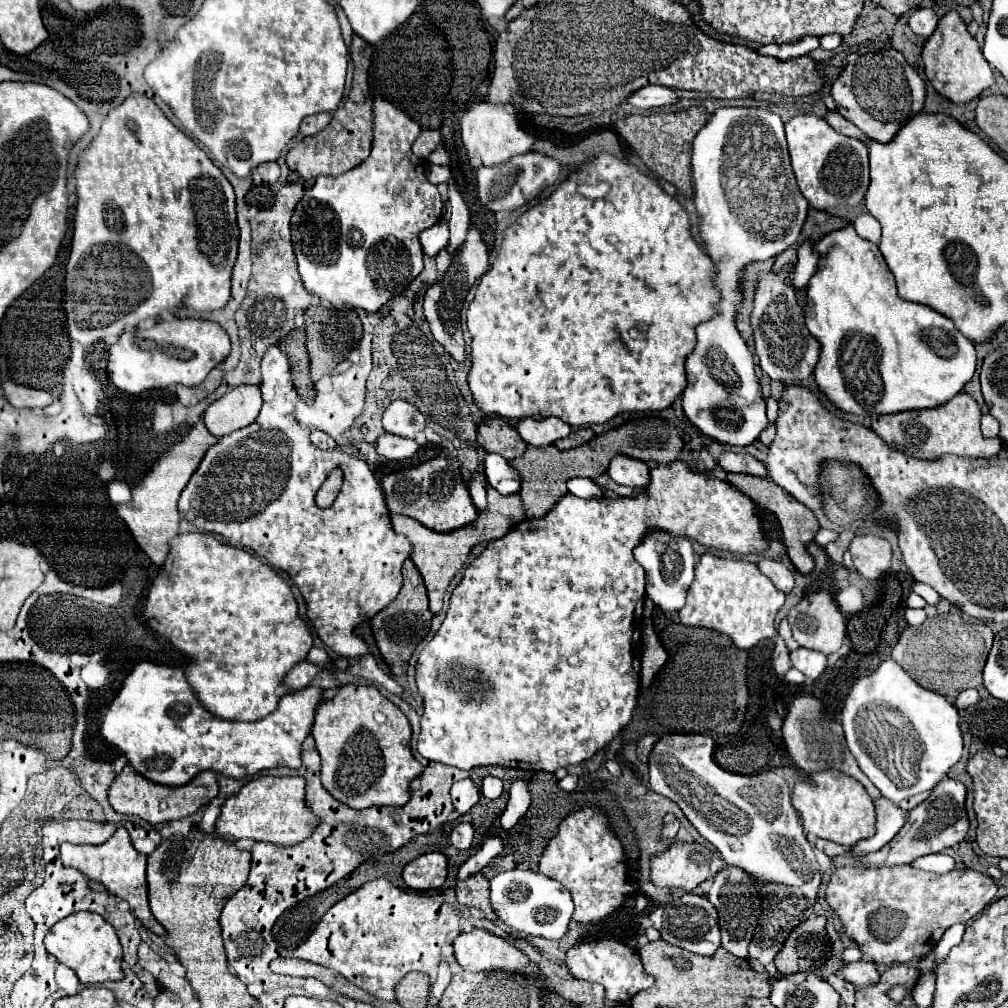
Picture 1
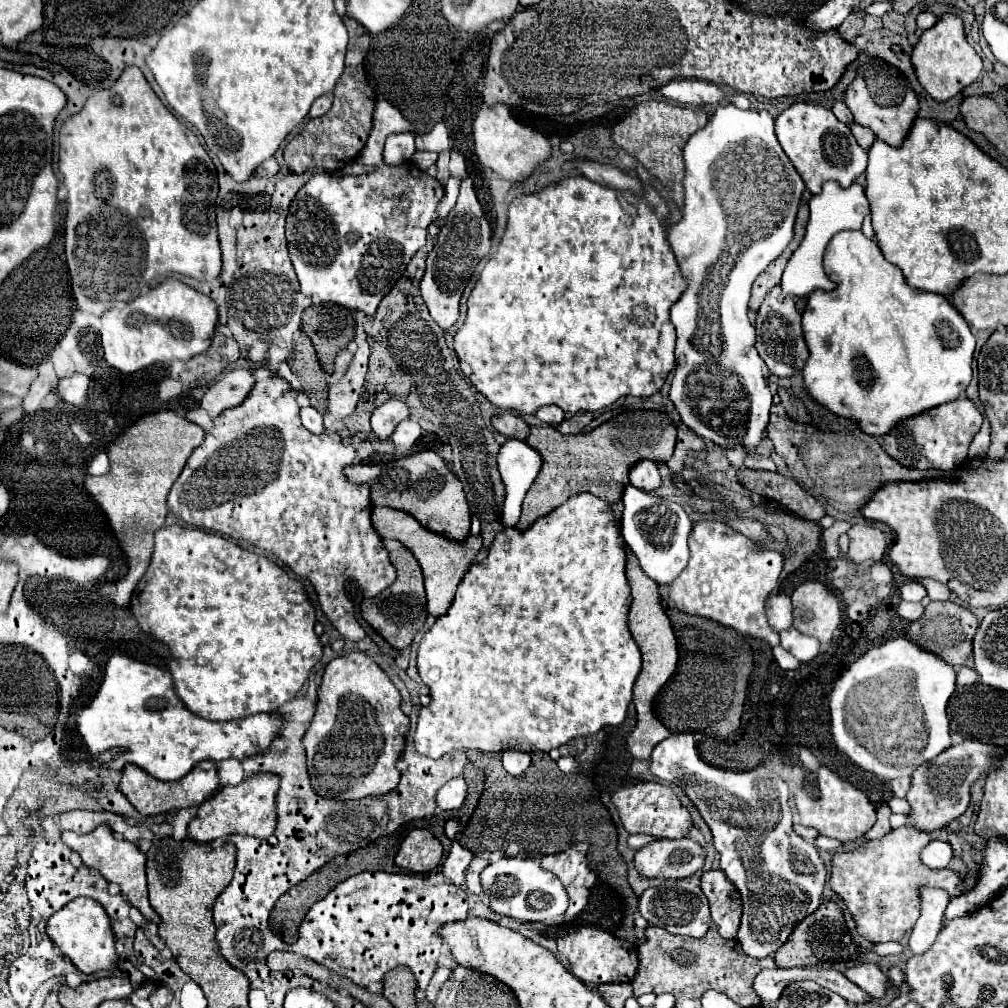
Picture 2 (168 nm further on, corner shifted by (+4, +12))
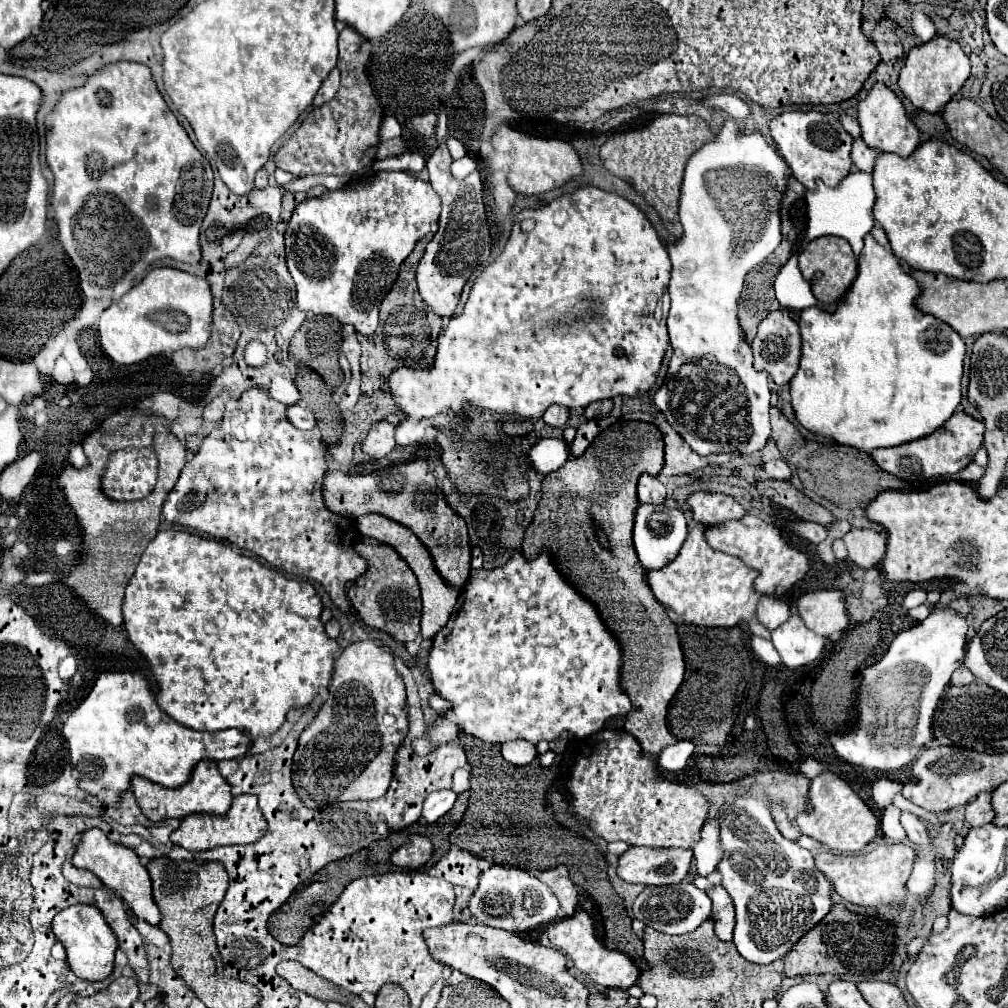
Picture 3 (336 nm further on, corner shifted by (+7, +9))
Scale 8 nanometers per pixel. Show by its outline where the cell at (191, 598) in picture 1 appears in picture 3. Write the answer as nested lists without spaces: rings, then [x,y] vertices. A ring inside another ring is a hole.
[[[160,531],[146,551],[142,553],[142,559],[138,563],[138,569],[134,577],[128,581],[124,603],[122,603],[122,615],[124,615],[124,629],[128,633],[130,643],[140,651],[140,655],[148,661],[148,669],[154,675],[158,683],[158,695],[156,703],[158,707],[170,715],[174,721],[178,721],[184,727],[196,729],[196,731],[222,731],[222,729],[240,729],[248,735],[272,735],[276,733],[282,723],[286,721],[286,713],[290,709],[300,709],[308,707],[312,699],[318,695],[320,687],[328,687],[332,681],[332,671],[334,671],[334,661],[340,653],[340,643],[336,639],[330,639],[326,635],[324,623],[320,621],[322,613],[322,599],[316,593],[314,585],[310,581],[302,579],[288,579],[282,573],[258,563],[252,557],[246,557],[232,547],[216,541],[216,539],[206,539],[202,535],[194,535],[190,531]]]

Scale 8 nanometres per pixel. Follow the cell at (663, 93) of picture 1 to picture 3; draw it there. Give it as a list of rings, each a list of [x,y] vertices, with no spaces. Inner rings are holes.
[[[732,93],[710,95],[710,97],[704,99],[704,105],[714,107],[714,109],[722,109],[722,111],[726,111],[736,121],[744,121],[752,113],[750,111],[750,105],[744,99],[740,99],[738,95],[732,95]]]

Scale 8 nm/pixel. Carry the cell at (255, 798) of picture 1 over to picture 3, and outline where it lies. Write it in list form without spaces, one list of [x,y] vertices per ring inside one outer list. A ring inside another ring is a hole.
[[[238,795],[232,801],[232,807],[226,815],[188,815],[182,819],[180,827],[170,835],[170,841],[174,845],[180,845],[188,851],[208,851],[222,845],[238,845],[238,843],[256,843],[264,833],[268,825],[262,817],[262,811],[258,807],[256,795]]]

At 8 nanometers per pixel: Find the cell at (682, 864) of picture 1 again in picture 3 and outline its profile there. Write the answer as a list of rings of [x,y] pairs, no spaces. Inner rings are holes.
[[[630,847],[626,853],[620,855],[616,873],[626,883],[674,885],[688,875],[690,863],[690,849]]]

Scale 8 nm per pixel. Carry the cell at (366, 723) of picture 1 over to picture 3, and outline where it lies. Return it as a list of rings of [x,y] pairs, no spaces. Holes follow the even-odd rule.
[[[372,641],[350,643],[338,657],[334,665],[334,677],[328,687],[330,697],[318,711],[316,719],[302,731],[298,749],[294,753],[294,779],[292,785],[310,809],[320,809],[338,801],[354,799],[378,799],[382,797],[392,781],[394,755],[404,737],[408,735],[408,715],[406,715],[406,689],[400,673],[394,667],[394,657],[384,647]]]

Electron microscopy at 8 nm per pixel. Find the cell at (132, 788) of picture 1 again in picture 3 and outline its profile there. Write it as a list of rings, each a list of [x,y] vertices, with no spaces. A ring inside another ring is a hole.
[[[200,761],[194,769],[190,781],[178,789],[162,789],[158,783],[152,783],[144,777],[132,779],[132,791],[144,815],[150,821],[164,821],[170,817],[182,819],[190,813],[208,813],[208,815],[224,815],[232,803],[232,785],[222,777],[216,761]]]

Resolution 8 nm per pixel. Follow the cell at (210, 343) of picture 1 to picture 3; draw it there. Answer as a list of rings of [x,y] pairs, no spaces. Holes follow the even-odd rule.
[[[174,267],[152,269],[102,313],[98,327],[104,353],[118,365],[140,363],[146,355],[172,355],[182,347],[200,349],[212,331],[210,285],[206,279]]]

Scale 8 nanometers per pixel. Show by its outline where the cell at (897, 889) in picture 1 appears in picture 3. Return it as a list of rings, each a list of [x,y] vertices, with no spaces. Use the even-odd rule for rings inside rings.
[[[878,845],[870,853],[860,855],[834,855],[822,851],[816,855],[816,867],[824,873],[834,889],[850,903],[876,907],[880,903],[900,903],[904,899],[904,885],[910,877],[914,863],[914,851],[908,845]]]

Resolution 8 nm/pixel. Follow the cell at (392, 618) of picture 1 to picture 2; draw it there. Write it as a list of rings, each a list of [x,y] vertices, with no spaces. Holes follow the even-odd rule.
[[[385,540],[383,542],[385,548],[391,554],[391,562],[397,568],[397,580],[383,590],[379,596],[371,598],[371,600],[363,600],[361,612],[363,618],[395,648],[395,650],[403,650],[411,644],[413,636],[417,630],[423,628],[425,618],[427,618],[427,606],[425,606],[425,588],[423,588],[423,572],[419,568],[419,562],[415,560],[415,556],[411,554],[409,548],[405,548],[401,542],[397,540]]]

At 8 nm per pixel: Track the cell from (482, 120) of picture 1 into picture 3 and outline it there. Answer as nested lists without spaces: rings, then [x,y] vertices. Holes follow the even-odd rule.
[[[502,125],[492,137],[494,157],[490,159],[494,169],[506,171],[510,187],[520,195],[542,195],[566,185],[570,179],[582,175],[582,161],[576,149],[560,139],[540,139]]]

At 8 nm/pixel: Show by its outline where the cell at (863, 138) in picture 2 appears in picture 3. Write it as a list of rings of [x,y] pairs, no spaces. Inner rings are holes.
[[[856,139],[856,141],[854,141],[854,147],[852,147],[852,163],[854,163],[860,171],[872,173],[878,155],[880,155],[880,151],[874,151],[874,149],[866,147],[866,143],[864,143],[862,139]]]

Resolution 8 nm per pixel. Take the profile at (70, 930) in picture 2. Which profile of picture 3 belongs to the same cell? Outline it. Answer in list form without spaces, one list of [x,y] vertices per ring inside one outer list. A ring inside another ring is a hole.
[[[72,905],[54,917],[52,929],[56,933],[56,939],[66,947],[68,965],[76,977],[86,979],[86,981],[102,981],[112,973],[118,941],[112,929],[108,927],[104,915],[98,911],[98,907]]]

